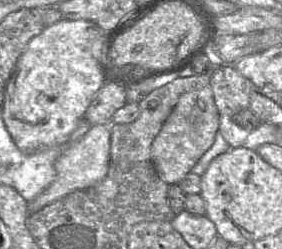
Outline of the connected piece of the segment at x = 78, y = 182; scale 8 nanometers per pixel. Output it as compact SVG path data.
M111 123L91 125L91 129L78 142L73 143L57 158L55 180L28 202L28 215L40 211L74 191L94 186L106 177L110 161L110 132Z

